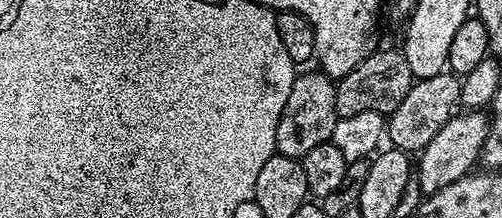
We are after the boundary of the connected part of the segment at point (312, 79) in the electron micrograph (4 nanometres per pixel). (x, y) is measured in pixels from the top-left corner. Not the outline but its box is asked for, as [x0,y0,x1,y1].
[275,71,338,159]

